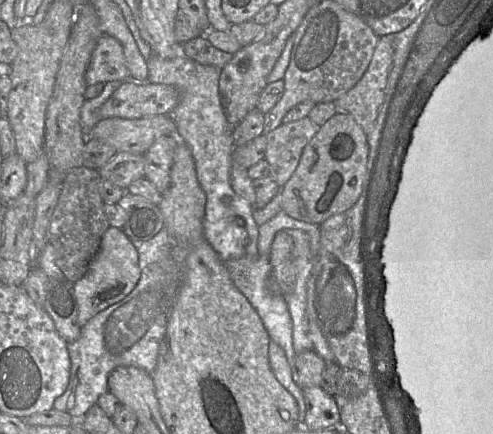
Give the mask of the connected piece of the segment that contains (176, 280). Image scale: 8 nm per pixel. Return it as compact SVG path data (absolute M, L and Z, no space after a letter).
M164 227L148 241L131 242L139 255L140 278L135 288L119 302L93 316L81 327L79 338L67 345L71 360L69 383L65 392L55 399L53 408L67 412L74 418L83 417L97 404L98 398L109 391L108 378L117 367L134 366L152 375L157 365L160 344L182 286L187 248L178 244Z

